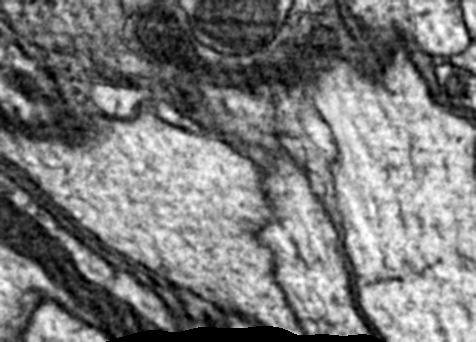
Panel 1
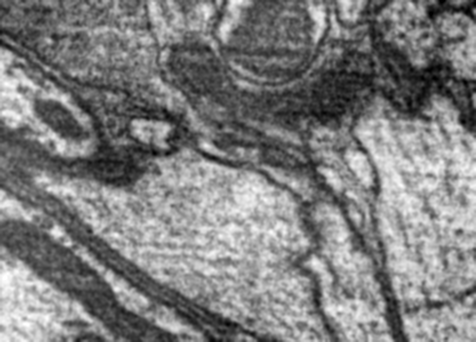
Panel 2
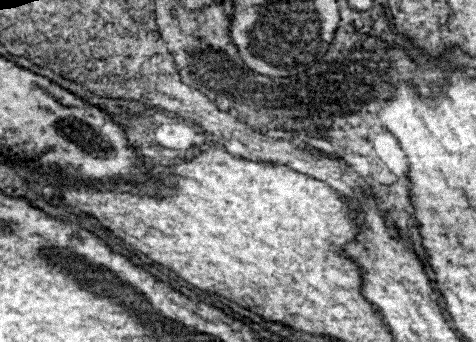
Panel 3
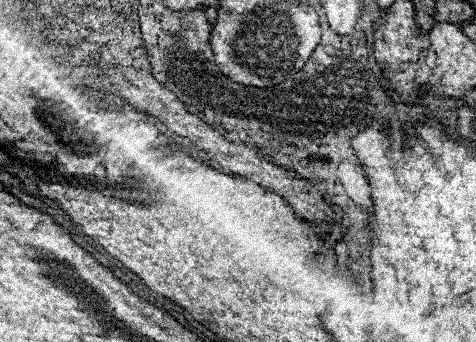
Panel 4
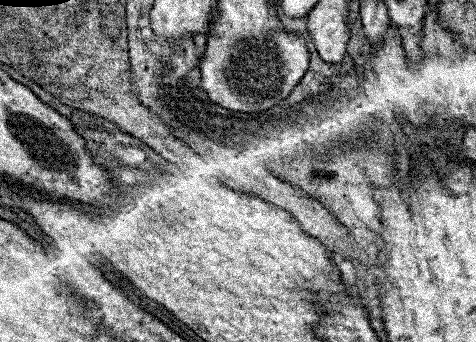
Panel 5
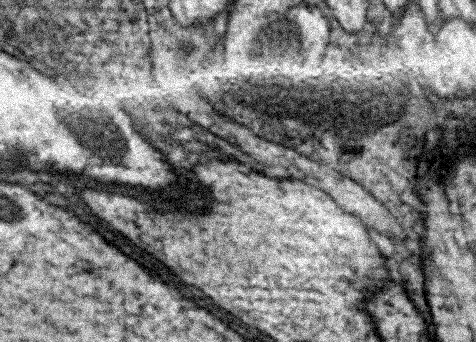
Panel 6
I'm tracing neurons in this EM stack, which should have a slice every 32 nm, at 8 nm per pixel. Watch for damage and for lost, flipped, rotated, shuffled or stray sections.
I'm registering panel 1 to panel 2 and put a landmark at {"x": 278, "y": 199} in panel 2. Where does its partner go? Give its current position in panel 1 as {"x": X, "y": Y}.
{"x": 241, "y": 170}

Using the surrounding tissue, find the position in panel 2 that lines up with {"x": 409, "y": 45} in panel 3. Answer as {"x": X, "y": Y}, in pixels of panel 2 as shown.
{"x": 394, "y": 65}

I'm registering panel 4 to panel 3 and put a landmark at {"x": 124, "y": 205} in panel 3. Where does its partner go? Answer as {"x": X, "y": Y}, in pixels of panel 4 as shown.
{"x": 93, "y": 201}

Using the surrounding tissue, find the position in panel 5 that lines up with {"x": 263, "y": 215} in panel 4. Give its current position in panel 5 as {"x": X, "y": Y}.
{"x": 268, "y": 230}

